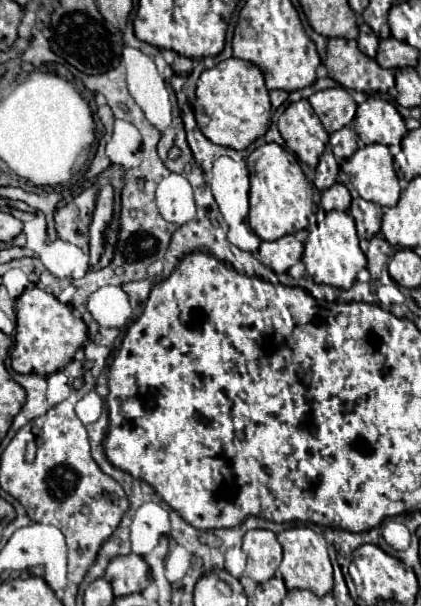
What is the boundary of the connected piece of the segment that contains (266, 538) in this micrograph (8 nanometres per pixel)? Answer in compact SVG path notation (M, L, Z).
M247 531L243 537L243 553L247 555L245 575L257 583L269 581L281 563L281 545L273 531Z

